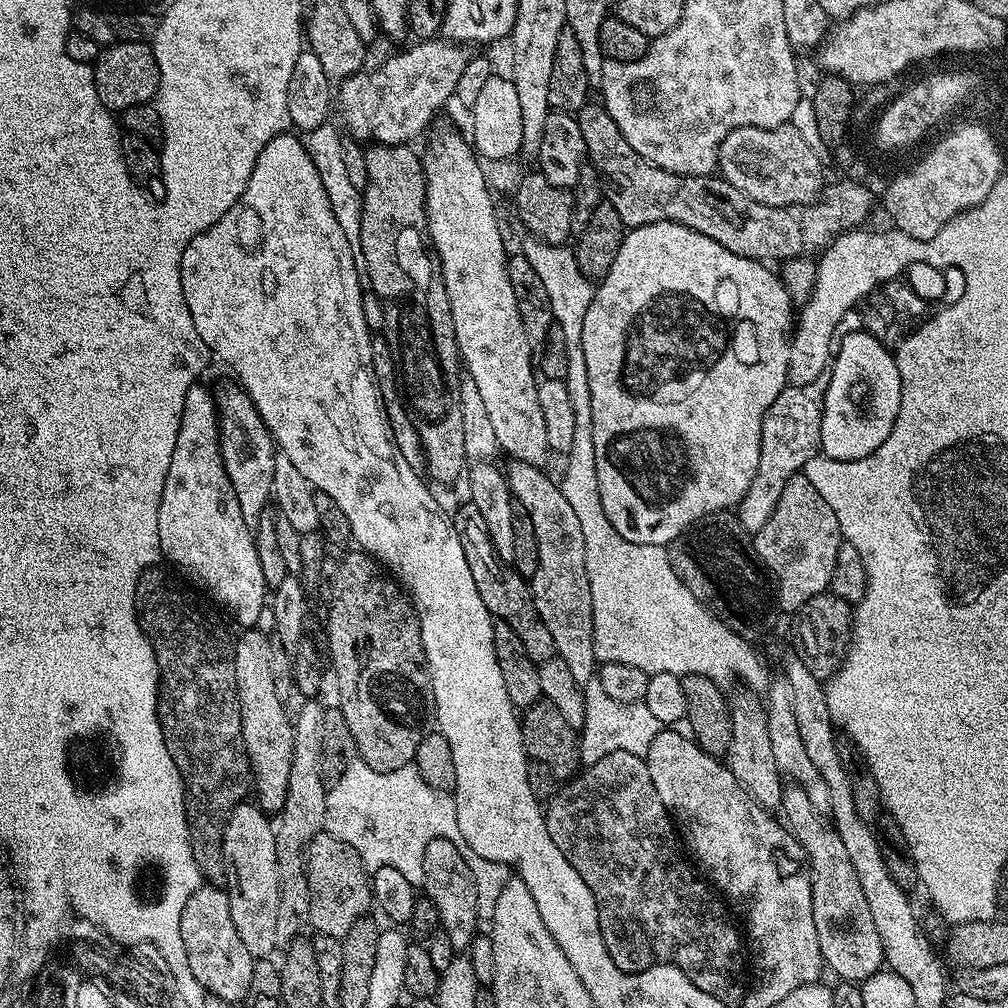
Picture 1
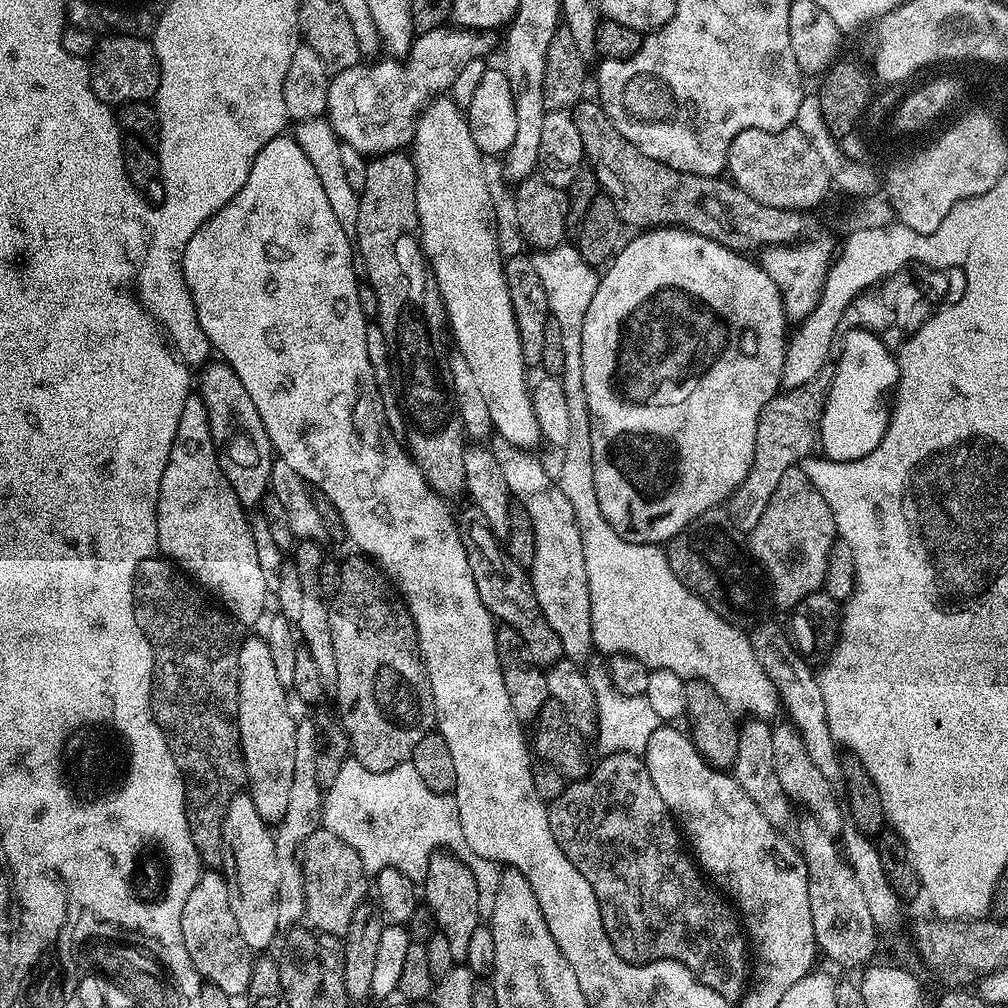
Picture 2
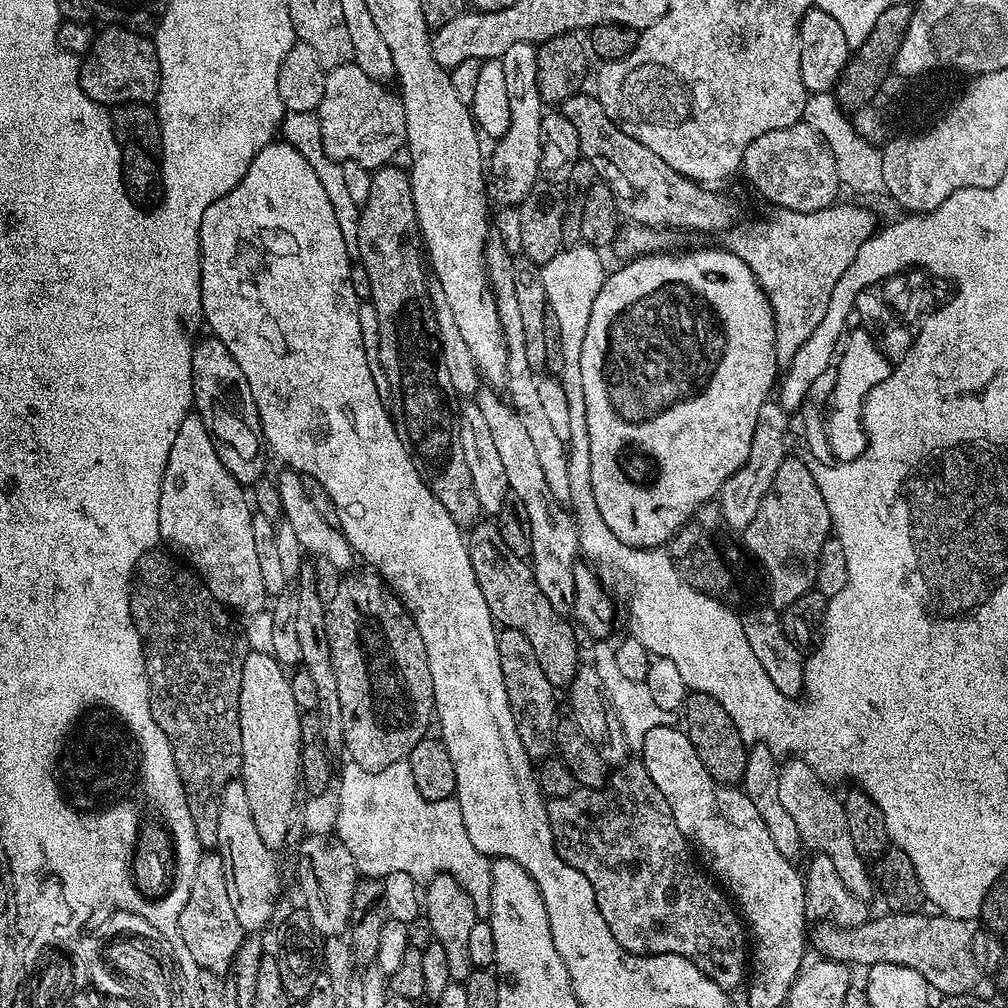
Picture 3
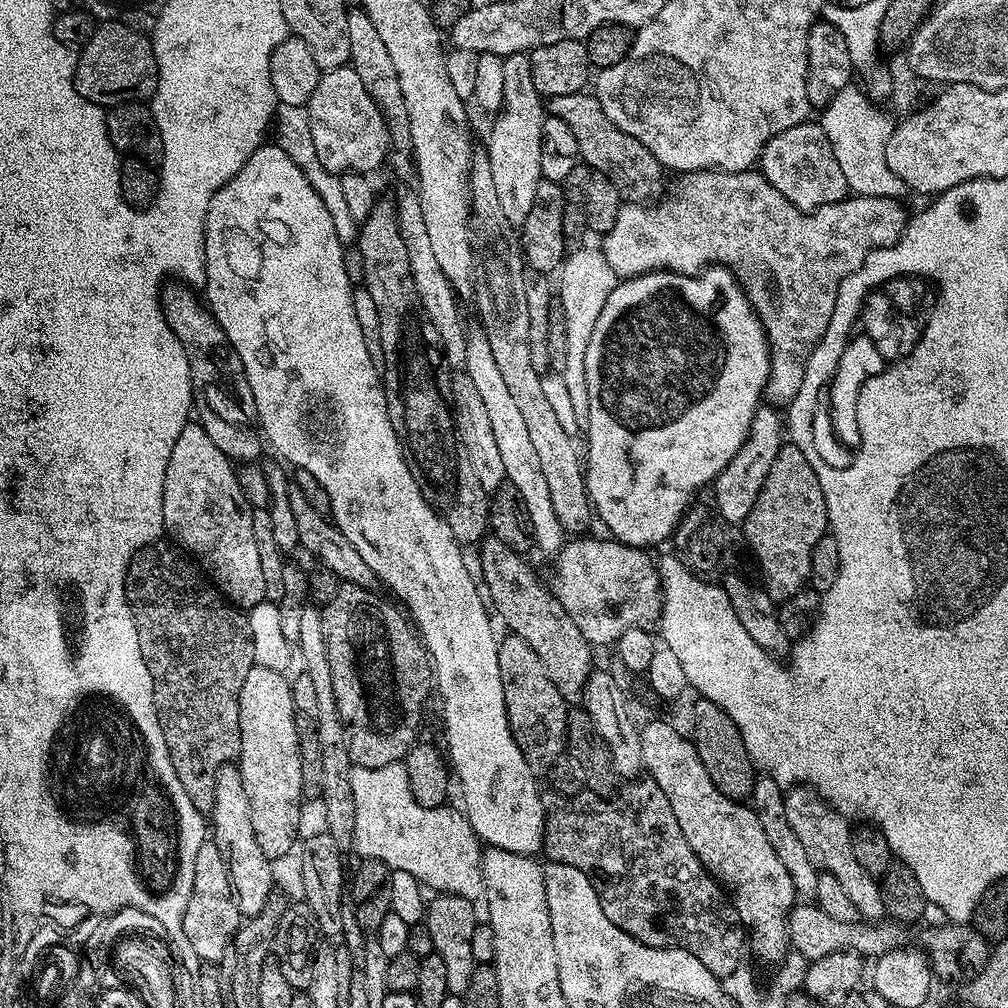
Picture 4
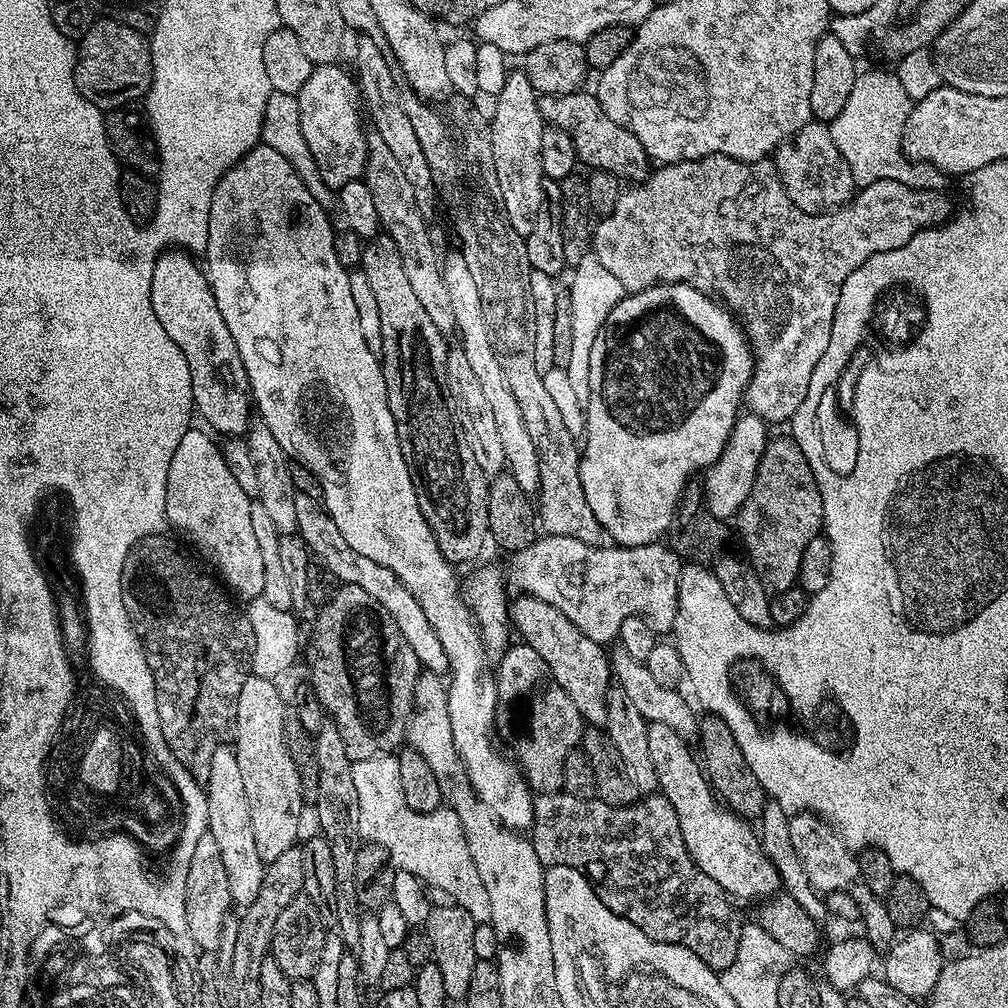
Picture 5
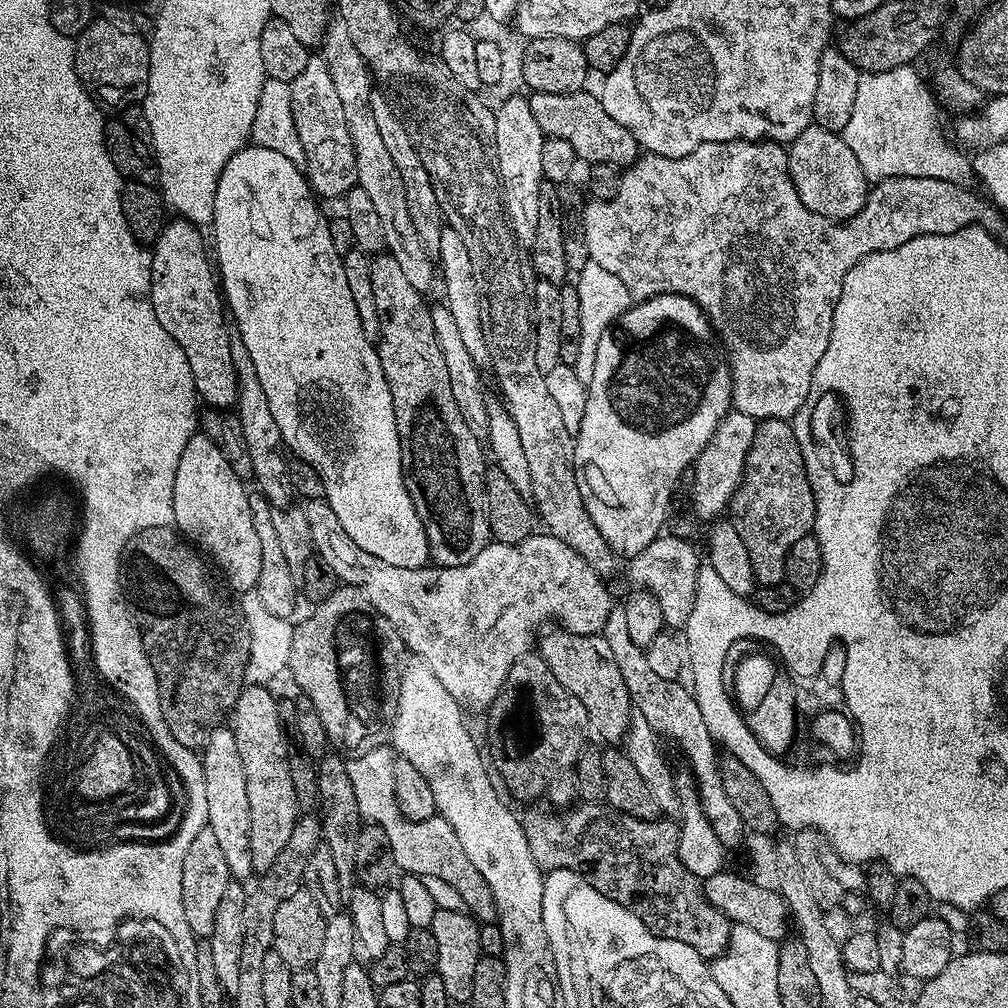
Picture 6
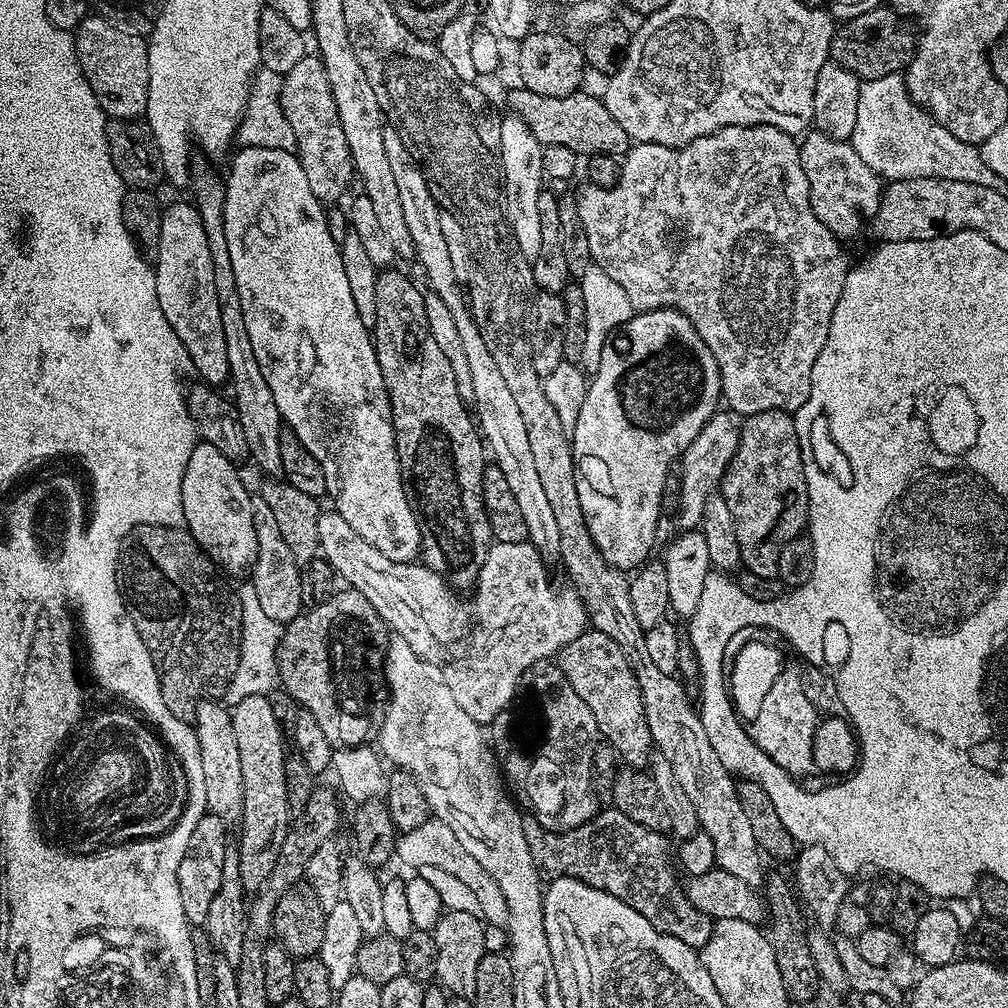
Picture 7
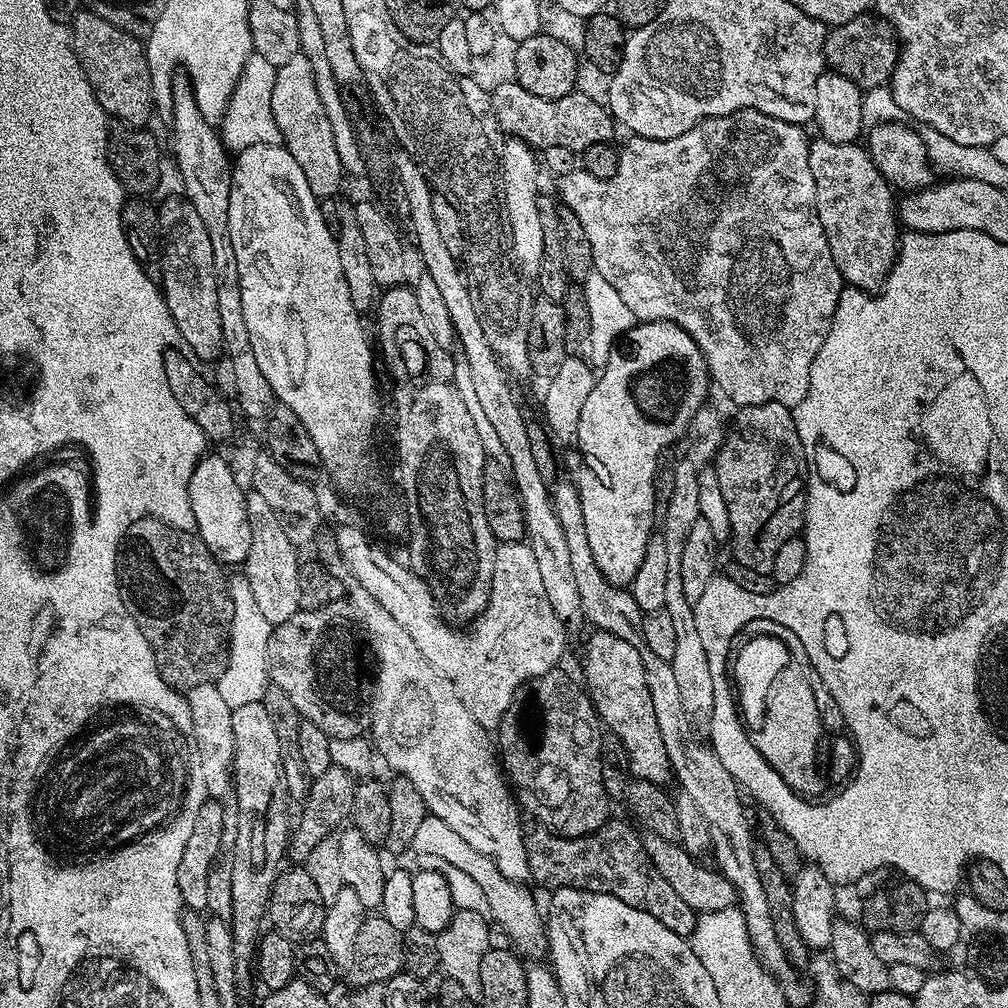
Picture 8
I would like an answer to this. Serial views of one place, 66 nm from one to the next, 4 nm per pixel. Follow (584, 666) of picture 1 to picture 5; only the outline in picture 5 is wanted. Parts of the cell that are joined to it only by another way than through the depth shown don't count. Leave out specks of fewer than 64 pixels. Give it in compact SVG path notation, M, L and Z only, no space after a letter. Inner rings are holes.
M459 250L444 252L442 256L444 281L450 298L450 307L454 314L456 332L460 340L458 346L466 354L473 373L478 377L482 391L488 404L492 407L498 438L502 438L502 450L506 454L506 472L530 494L539 493L540 475L538 474L538 456L534 450L534 442L526 431L526 422L522 422L522 410L514 394L510 394L510 386L506 383L506 374L502 374L502 366L498 366L498 358L494 358L494 346L490 346L490 334L486 330L486 318L482 311L482 298L478 298L478 285L466 266L464 253Z

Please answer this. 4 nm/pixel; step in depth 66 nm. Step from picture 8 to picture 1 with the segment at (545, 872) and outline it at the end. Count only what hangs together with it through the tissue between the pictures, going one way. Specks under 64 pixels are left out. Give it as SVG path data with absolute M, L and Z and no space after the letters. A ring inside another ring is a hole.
M616 750L599 759L598 762L587 765L579 775L569 779L559 789L559 792L547 801L544 821L550 830L550 838L554 838L554 846L558 846L558 850L562 850L566 862L570 862L570 866L574 866L574 870L578 870L578 874L582 874L582 882L586 882L586 886L590 886L590 894L594 894L594 902L598 906L598 926L602 930L606 950L610 950L610 958L614 958L614 964L620 970L641 972L656 964L674 964L678 970L682 970L688 975L690 982L694 982L694 986L698 986L698 990L706 990L706 994L718 998L718 1002L722 1002L725 1006L739 1005L743 1001L746 991L746 960L740 957L741 933L738 928L738 933L736 933L735 926L728 921L729 909L726 907L725 901L703 879L700 881L688 869L687 862L680 857L681 845L678 843L678 832L674 827L673 817L662 802L662 798L658 798L658 790L654 790L654 778L650 778L648 761L645 757Z

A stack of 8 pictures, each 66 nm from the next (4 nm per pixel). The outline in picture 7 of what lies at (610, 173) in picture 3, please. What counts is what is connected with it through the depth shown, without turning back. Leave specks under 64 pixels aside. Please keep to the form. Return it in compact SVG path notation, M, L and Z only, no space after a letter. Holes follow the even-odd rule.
M516 86L508 96L507 111L522 118L530 134L534 134L540 144L566 146L580 158L598 154L620 158L630 147L626 130L622 130L622 126L618 126L618 121L614 119L614 114L606 110L603 99L599 95L591 96L587 90L575 92L566 98L550 98L546 94L534 94L529 88Z

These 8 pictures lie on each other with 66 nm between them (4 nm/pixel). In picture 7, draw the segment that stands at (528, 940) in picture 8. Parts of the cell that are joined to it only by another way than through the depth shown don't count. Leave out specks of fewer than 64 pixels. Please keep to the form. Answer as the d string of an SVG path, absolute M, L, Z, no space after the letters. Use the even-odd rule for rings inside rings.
M429 818L426 822L422 822L422 826L418 826L418 830L403 833L396 841L395 855L402 863L414 868L412 870L436 867L438 871L448 875L449 881L463 882L466 890L470 890L474 898L478 898L479 915L487 923L504 924L507 921L506 898L502 898L502 890L498 890L498 882L494 882L494 878L490 878L490 874L482 870L480 863L467 852L462 842L458 842L454 830L450 830L450 826L446 826L441 820Z

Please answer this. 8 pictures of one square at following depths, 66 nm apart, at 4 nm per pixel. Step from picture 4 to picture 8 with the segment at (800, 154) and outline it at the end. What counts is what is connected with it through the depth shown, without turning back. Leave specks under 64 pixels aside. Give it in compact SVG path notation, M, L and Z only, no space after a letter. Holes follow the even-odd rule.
M816 138L809 143L808 153L810 174L814 174L816 187L816 213L830 242L830 254L834 254L840 277L844 279L845 285L875 293L883 285L892 264L896 261L898 241L902 235L898 227L898 200L894 189L878 170L878 166L874 166L867 147L859 143L843 144Z

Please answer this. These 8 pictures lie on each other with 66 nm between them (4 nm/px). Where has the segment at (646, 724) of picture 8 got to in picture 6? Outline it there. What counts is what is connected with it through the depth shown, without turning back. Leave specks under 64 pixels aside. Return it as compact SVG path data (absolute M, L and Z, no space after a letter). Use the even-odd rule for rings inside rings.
M555 631L539 637L538 654L550 666L554 678L558 678L558 682L586 706L591 731L597 732L605 745L619 745L628 734L630 701L626 682L622 682L622 670L618 670L618 662L614 662L610 642L606 642L602 634L574 636L571 632Z

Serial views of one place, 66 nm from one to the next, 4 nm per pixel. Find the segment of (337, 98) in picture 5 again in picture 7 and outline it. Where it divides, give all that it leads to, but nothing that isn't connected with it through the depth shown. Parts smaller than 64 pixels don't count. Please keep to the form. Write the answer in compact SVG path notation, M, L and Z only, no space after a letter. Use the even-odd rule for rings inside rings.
M306 54L302 62L294 65L294 70L283 73L280 102L282 114L286 116L291 129L294 130L296 139L294 155L300 159L300 165L306 174L306 182L310 186L310 191L314 193L314 198L318 198L325 206L335 205L340 199L343 201L344 191L354 184L350 146L346 146L346 134L342 134L342 122L338 122L338 106L334 106L334 94L330 94L330 82L326 82L326 70L319 55Z

